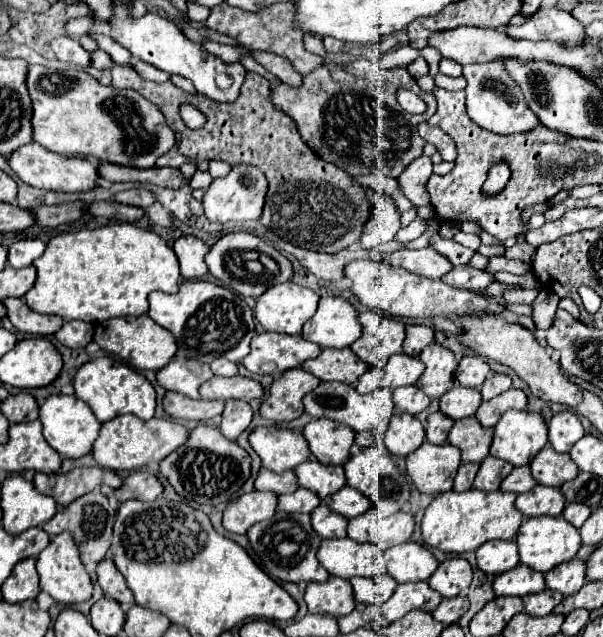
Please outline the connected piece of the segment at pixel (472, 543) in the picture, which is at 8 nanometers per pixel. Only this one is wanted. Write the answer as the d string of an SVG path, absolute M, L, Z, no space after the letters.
M470 488L466 492L442 492L426 508L422 518L422 538L428 546L442 552L470 552L488 540L512 540L522 524L522 512L514 506L516 494L512 492L478 492Z

